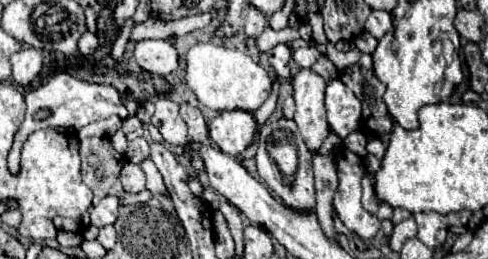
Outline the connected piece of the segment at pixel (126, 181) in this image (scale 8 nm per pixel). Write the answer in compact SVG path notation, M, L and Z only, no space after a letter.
M127 162L123 166L123 170L121 170L121 182L123 182L125 192L137 194L137 192L145 190L145 176L143 176L143 170L137 164Z

